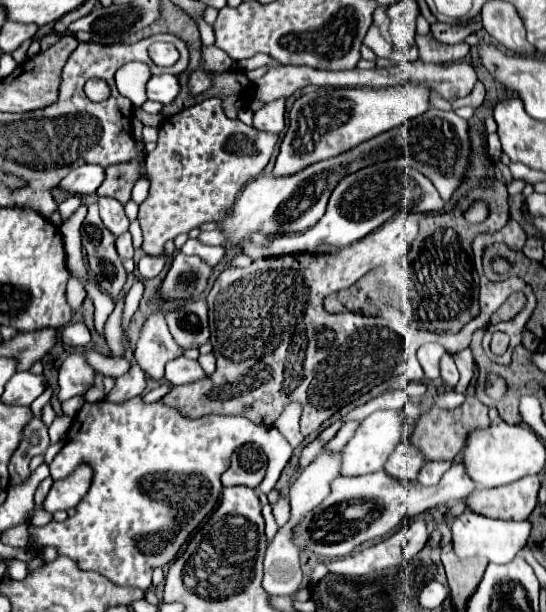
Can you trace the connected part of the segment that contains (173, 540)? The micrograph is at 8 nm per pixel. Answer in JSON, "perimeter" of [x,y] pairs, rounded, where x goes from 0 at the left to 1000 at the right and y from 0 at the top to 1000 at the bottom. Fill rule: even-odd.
{"perimeter":[[[245,649],[223,662],[198,655],[158,658],[136,678],[121,727],[99,747],[92,776],[97,786],[110,784],[132,773],[150,750],[161,750],[172,763],[168,796],[143,822],[136,845],[125,845],[114,855],[92,851],[81,861],[51,864],[59,874],[55,900],[103,894],[106,907],[128,910],[150,933],[176,933],[218,958],[249,958],[251,949],[262,949],[262,964],[269,964],[278,953],[282,926],[300,926],[319,917],[344,874],[396,828],[407,806],[403,776],[421,763],[425,737],[454,721],[473,724],[491,743],[491,753],[498,753],[489,755],[487,776],[471,796],[489,807],[502,799],[520,760],[535,743],[531,724],[505,698],[465,694],[458,685],[436,678],[377,678],[348,685],[297,658],[264,658],[260,649]]]}

